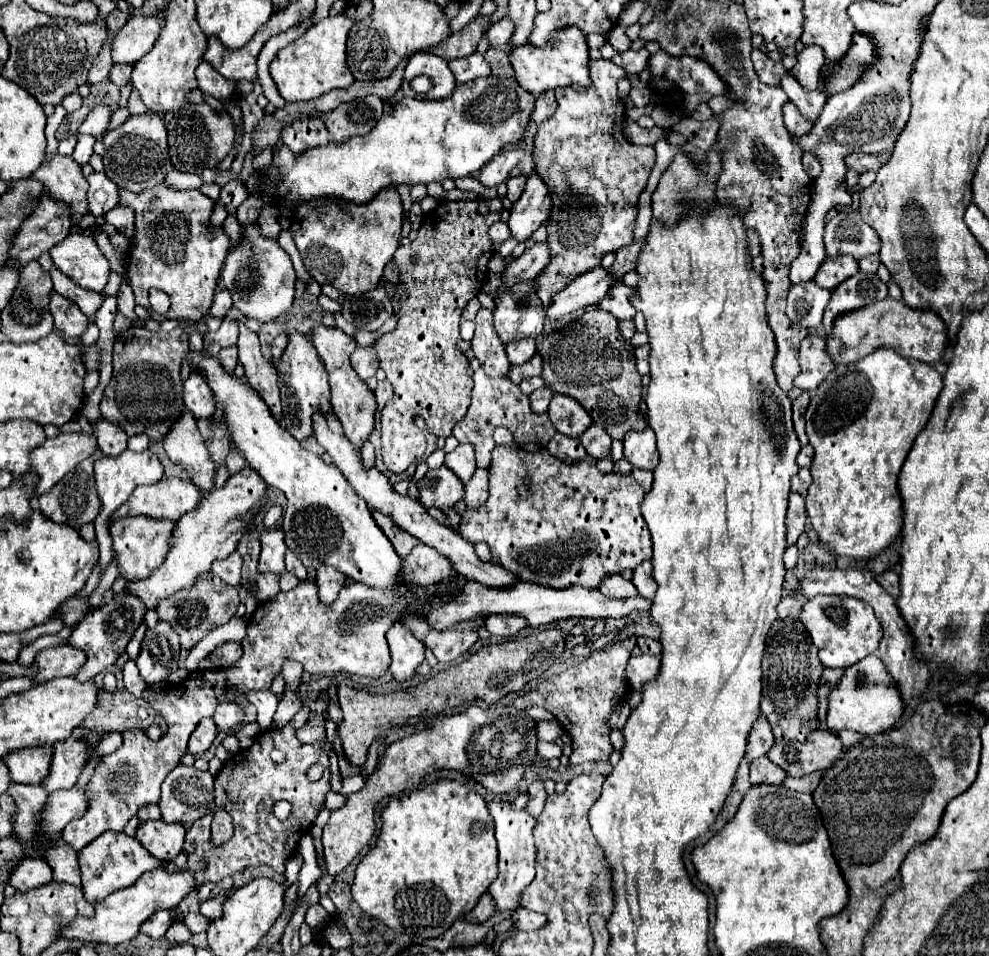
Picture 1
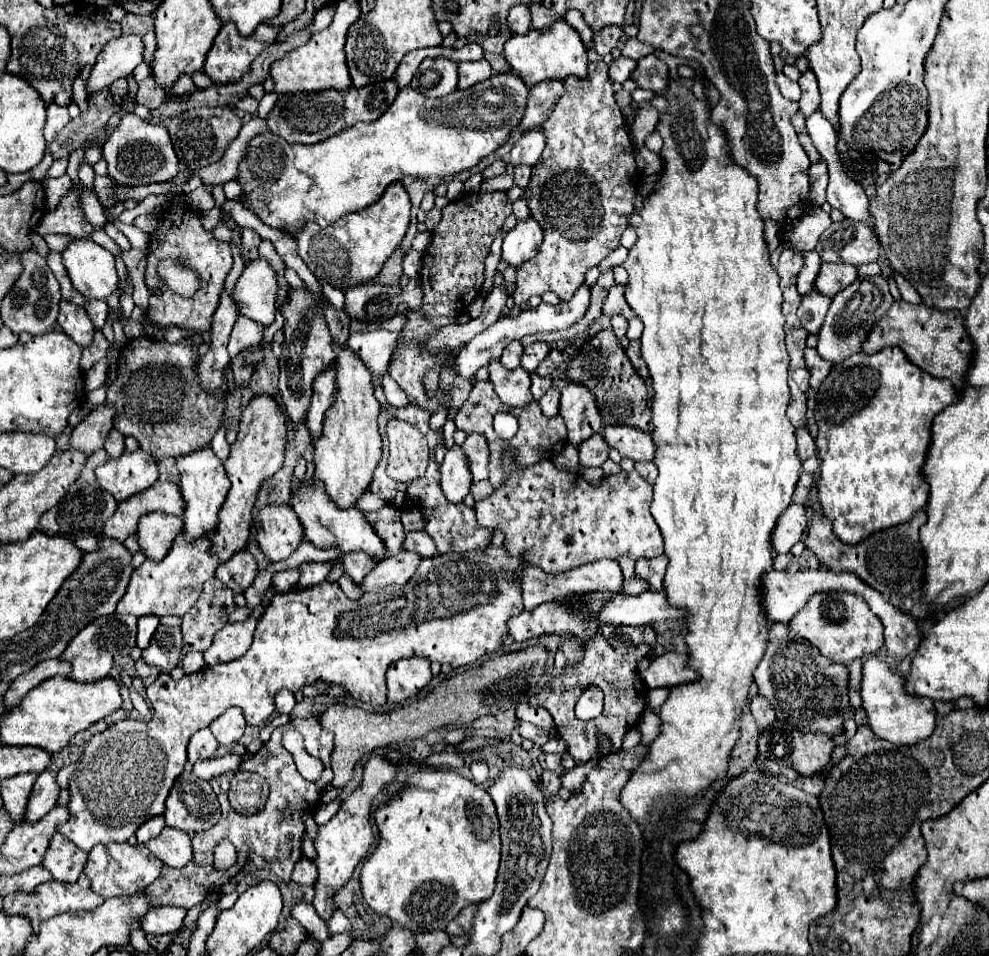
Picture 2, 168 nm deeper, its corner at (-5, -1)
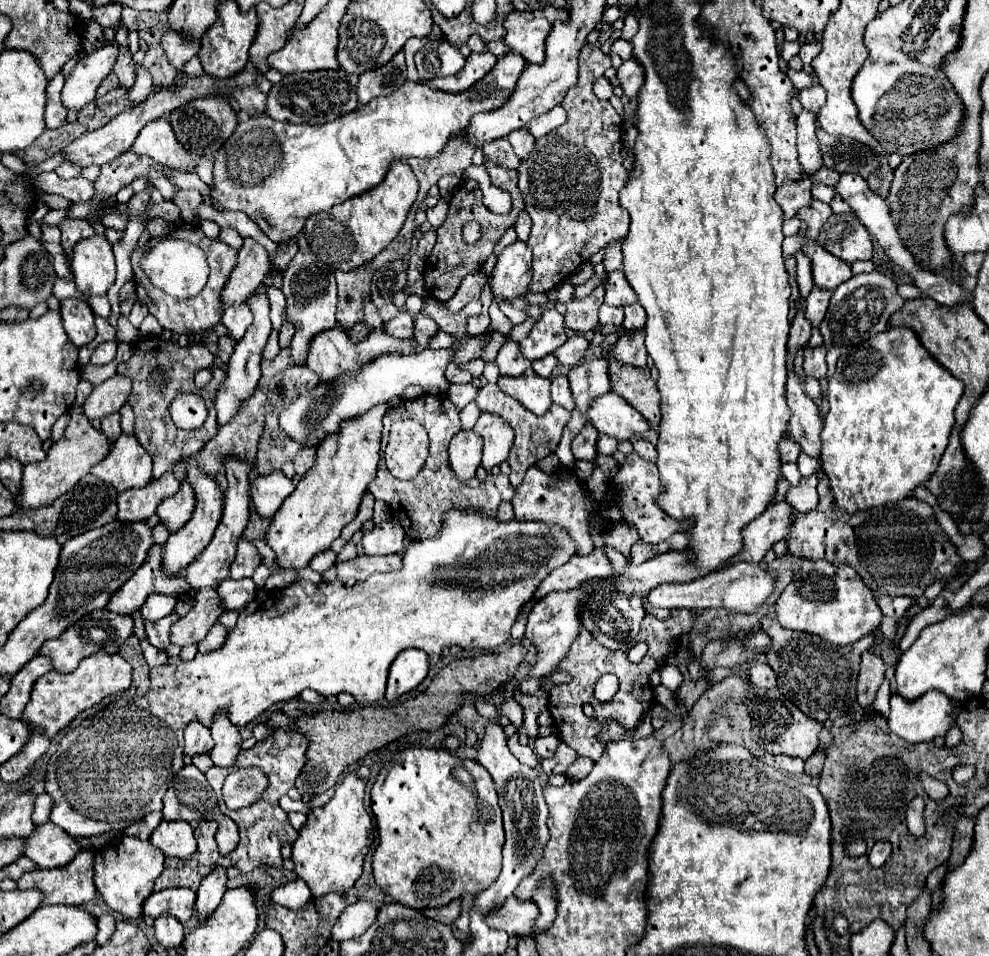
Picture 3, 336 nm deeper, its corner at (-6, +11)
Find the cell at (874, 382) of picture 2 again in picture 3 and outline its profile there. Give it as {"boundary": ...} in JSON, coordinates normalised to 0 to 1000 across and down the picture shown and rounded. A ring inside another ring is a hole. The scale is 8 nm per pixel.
{"boundary":[[[914,341],[898,343],[892,349],[882,351],[880,356],[876,356],[876,358],[859,364],[855,370],[851,370],[847,381],[845,381],[843,393],[837,397],[835,418],[837,418],[839,429],[833,437],[833,448],[831,448],[831,454],[829,454],[829,458],[831,458],[831,475],[829,475],[831,494],[839,502],[839,513],[845,521],[845,527],[851,533],[855,533],[857,538],[866,538],[866,536],[872,536],[872,533],[878,533],[878,531],[884,531],[884,529],[890,529],[890,527],[910,525],[910,523],[922,519],[924,510],[932,508],[942,498],[942,494],[946,494],[946,490],[948,490],[948,481],[950,481],[950,477],[952,477],[952,473],[959,464],[959,456],[961,456],[961,450],[965,446],[965,427],[967,427],[973,410],[975,410],[975,402],[969,395],[965,395],[961,389],[957,389],[957,385],[948,383],[948,379],[942,377],[942,372],[934,366],[928,351],[920,343],[914,343]]]}

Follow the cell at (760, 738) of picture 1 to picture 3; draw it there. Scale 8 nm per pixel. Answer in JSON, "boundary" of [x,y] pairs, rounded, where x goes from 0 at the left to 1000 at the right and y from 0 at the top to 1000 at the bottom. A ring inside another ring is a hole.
{"boundary":[[[766,690],[758,699],[758,713],[762,720],[785,720],[785,705],[777,699],[775,690]]]}

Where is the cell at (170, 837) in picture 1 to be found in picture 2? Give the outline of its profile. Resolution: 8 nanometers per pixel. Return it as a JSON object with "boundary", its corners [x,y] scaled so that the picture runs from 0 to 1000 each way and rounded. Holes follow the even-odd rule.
{"boundary":[[[165,866],[165,870],[151,879],[147,883],[165,904],[173,906],[173,908],[185,908],[193,902],[195,897],[195,889],[193,889],[193,877],[183,870],[183,868],[175,868],[175,866]]]}

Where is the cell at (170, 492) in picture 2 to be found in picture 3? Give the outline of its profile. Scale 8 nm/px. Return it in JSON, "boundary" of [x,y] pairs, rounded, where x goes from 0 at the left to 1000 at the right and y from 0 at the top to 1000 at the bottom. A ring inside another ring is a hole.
{"boundary":[[[174,494],[164,496],[160,502],[150,504],[146,510],[133,510],[119,519],[119,544],[121,546],[144,546],[158,536],[160,525],[176,519],[182,504]]]}

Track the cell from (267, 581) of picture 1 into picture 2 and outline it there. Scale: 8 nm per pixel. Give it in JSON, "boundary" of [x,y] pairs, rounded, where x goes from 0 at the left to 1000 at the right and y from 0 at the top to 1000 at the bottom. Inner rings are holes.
{"boundary":[[[308,588],[302,592],[304,596],[304,605],[302,605],[302,613],[304,615],[312,615],[312,613],[321,613],[325,609],[331,607],[333,598],[337,594],[337,588],[329,588],[329,590],[321,590],[321,588]]]}

